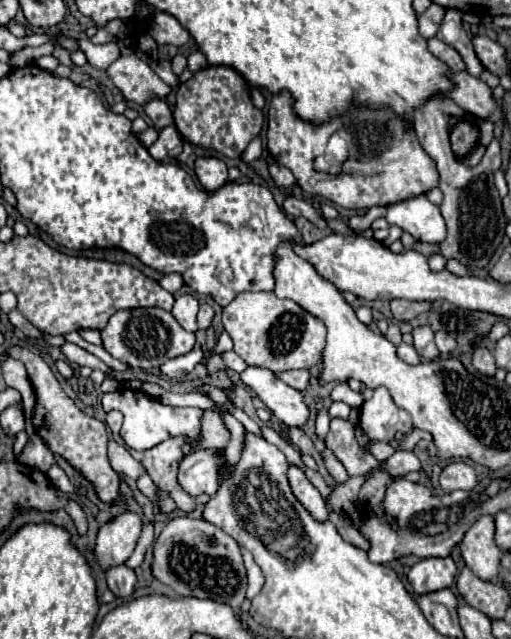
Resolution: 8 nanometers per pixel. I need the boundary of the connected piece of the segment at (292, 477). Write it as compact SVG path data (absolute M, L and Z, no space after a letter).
M291 466L289 472L287 472L287 478L289 478L289 486L295 494L295 498L301 502L301 506L317 520L317 522L325 522L329 512L325 508L325 500L323 496L319 494L319 490L307 480L307 476L303 474L301 468L297 466Z

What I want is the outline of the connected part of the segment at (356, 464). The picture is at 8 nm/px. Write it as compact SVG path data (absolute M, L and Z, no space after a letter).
M331 418L331 432L325 438L325 446L345 466L349 476L369 474L377 466L377 460L353 438L353 424L343 418Z

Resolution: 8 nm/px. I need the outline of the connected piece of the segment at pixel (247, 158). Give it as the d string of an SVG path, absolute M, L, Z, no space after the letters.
M257 136L249 146L247 146L247 150L243 152L243 162L253 162L253 160L257 160L261 156L261 138Z

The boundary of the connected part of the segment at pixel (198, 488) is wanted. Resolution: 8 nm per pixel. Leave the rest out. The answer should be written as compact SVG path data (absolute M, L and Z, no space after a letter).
M223 448L199 450L187 454L179 466L179 484L191 494L209 494L213 496L221 486L223 466L227 462Z

